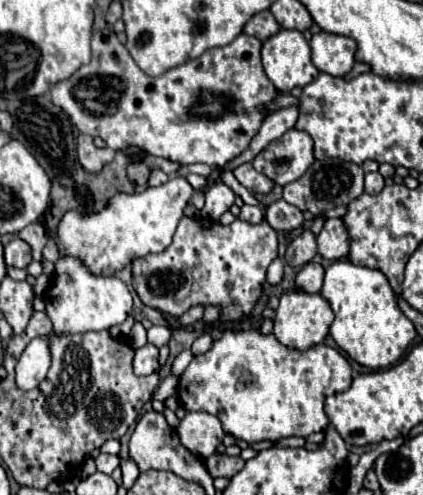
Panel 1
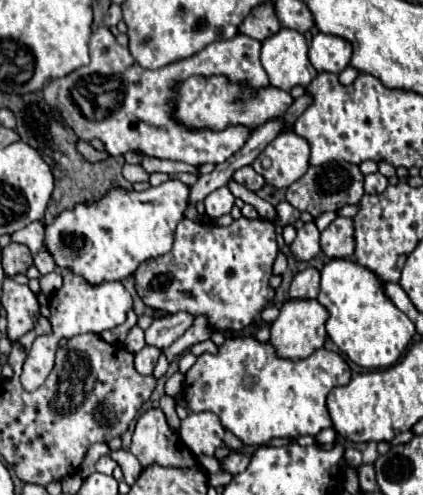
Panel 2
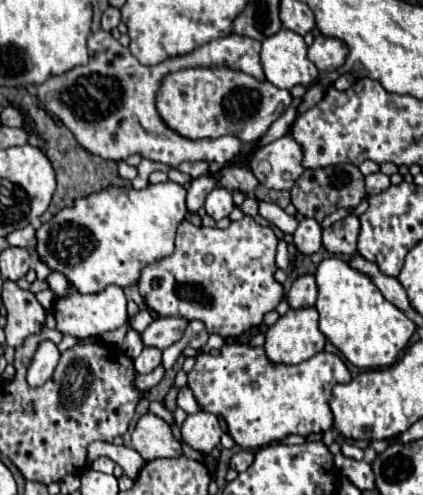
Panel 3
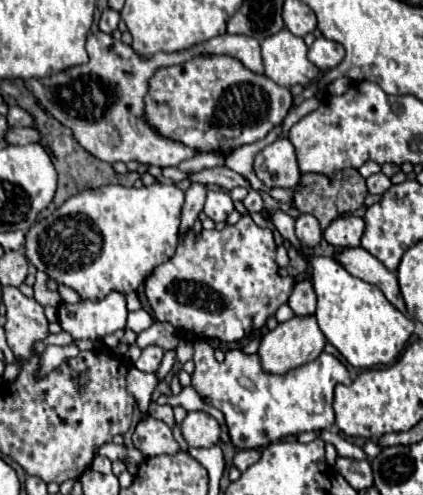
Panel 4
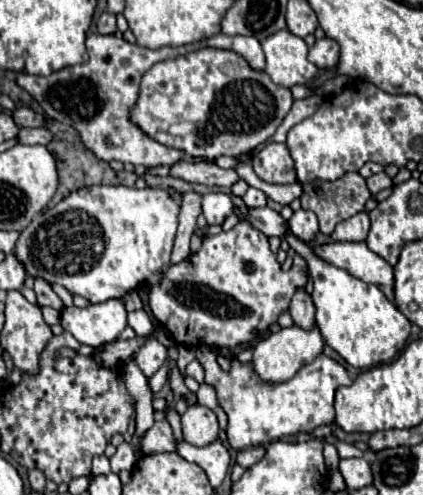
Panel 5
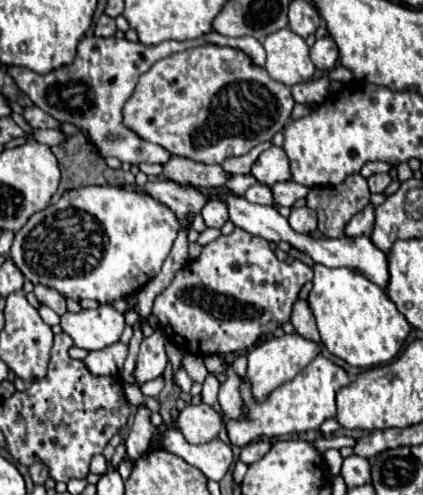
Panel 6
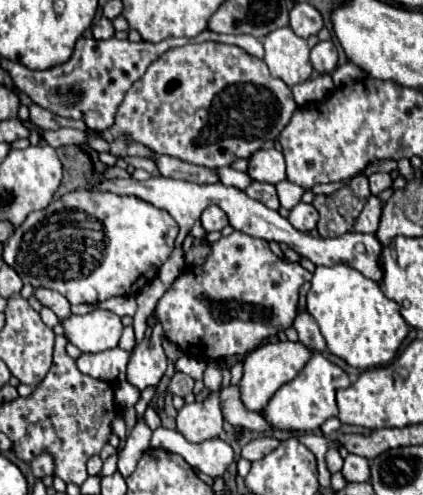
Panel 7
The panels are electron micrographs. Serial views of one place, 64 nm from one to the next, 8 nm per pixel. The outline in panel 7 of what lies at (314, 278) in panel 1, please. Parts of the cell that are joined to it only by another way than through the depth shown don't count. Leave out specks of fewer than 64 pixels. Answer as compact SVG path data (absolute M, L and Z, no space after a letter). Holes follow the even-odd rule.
M302 312L294 320L294 328L298 332L300 342L310 350L310 352L324 352L326 350L326 340L314 322L314 318L308 312Z

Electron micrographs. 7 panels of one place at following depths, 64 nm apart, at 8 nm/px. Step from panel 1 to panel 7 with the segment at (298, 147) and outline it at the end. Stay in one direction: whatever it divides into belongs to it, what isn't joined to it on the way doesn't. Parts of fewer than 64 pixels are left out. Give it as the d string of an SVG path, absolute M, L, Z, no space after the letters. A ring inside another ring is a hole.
M258 150L250 160L248 160L248 170L246 174L252 180L258 182L270 182L278 184L280 180L286 178L286 166L284 166L284 156L278 150Z

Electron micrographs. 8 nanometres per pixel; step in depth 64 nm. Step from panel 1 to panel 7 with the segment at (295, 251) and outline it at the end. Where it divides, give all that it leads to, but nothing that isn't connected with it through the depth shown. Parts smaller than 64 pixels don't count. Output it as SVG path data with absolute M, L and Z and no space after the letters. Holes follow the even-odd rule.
M300 202L300 204L296 204L296 206L290 210L288 220L290 220L290 224L292 224L296 230L300 230L300 232L310 232L310 230L314 230L316 224L318 224L318 212L316 212L316 208L314 208L312 204Z

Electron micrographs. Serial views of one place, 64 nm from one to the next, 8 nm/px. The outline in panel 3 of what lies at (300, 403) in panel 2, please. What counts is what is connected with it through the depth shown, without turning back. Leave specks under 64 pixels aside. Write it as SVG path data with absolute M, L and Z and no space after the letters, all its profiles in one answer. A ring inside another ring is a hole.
M224 344L220 356L212 356L210 352L198 352L196 364L188 374L188 386L192 388L202 410L224 416L230 436L244 450L256 450L260 446L278 442L290 434L308 436L330 430L334 424L334 416L328 402L334 384L340 382L348 384L350 372L342 362L342 358L336 354L320 352L298 366L274 366L268 362L264 348L250 348L246 344Z

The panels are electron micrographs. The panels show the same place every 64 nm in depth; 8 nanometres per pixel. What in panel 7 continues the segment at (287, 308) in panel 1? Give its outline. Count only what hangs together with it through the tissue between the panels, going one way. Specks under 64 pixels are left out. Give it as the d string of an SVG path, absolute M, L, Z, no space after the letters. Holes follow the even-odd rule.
M270 342L266 346L260 346L256 350L252 350L246 358L244 358L244 374L242 380L238 384L240 388L240 400L246 406L246 410L250 412L262 412L270 398L274 396L274 392L296 378L296 374L302 370L302 366L308 362L312 354L308 352L308 348L304 348L300 342Z

